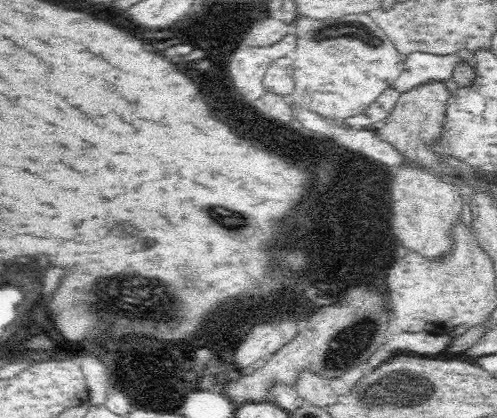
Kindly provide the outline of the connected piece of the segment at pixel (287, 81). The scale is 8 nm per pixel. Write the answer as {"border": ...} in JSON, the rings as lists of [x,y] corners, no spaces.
{"border":[[[290,57],[272,60],[272,62],[268,63],[261,80],[264,94],[269,92],[270,94],[290,99],[295,90],[292,72],[292,60]]]}

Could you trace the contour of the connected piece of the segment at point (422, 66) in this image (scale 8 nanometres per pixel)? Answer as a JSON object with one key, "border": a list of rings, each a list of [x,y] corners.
{"border":[[[411,55],[405,60],[403,72],[394,82],[393,89],[402,93],[430,85],[431,83],[450,83],[454,69],[458,66],[457,57],[446,59],[430,55]]]}

